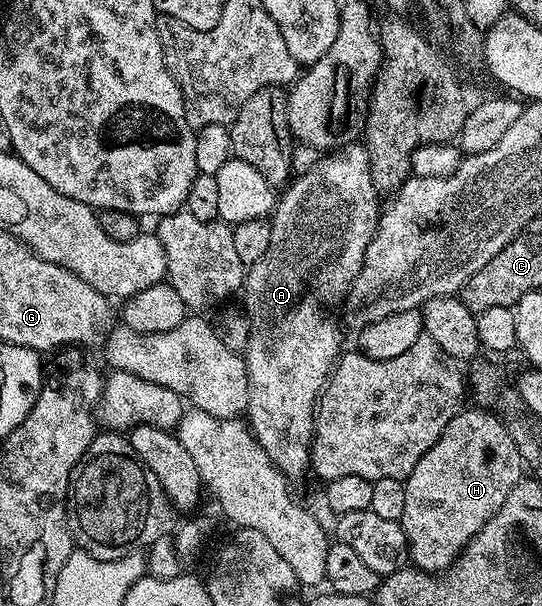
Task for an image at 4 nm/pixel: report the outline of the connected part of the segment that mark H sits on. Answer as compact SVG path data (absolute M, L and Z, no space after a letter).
M465 408L456 414L454 420L446 424L446 432L442 432L430 452L414 464L404 482L404 507L399 523L408 541L411 565L417 570L435 575L447 570L476 533L496 515L498 508L502 508L502 500L510 496L510 488L514 488L525 473L526 467L518 448L514 448L507 425L495 413L489 413Z

